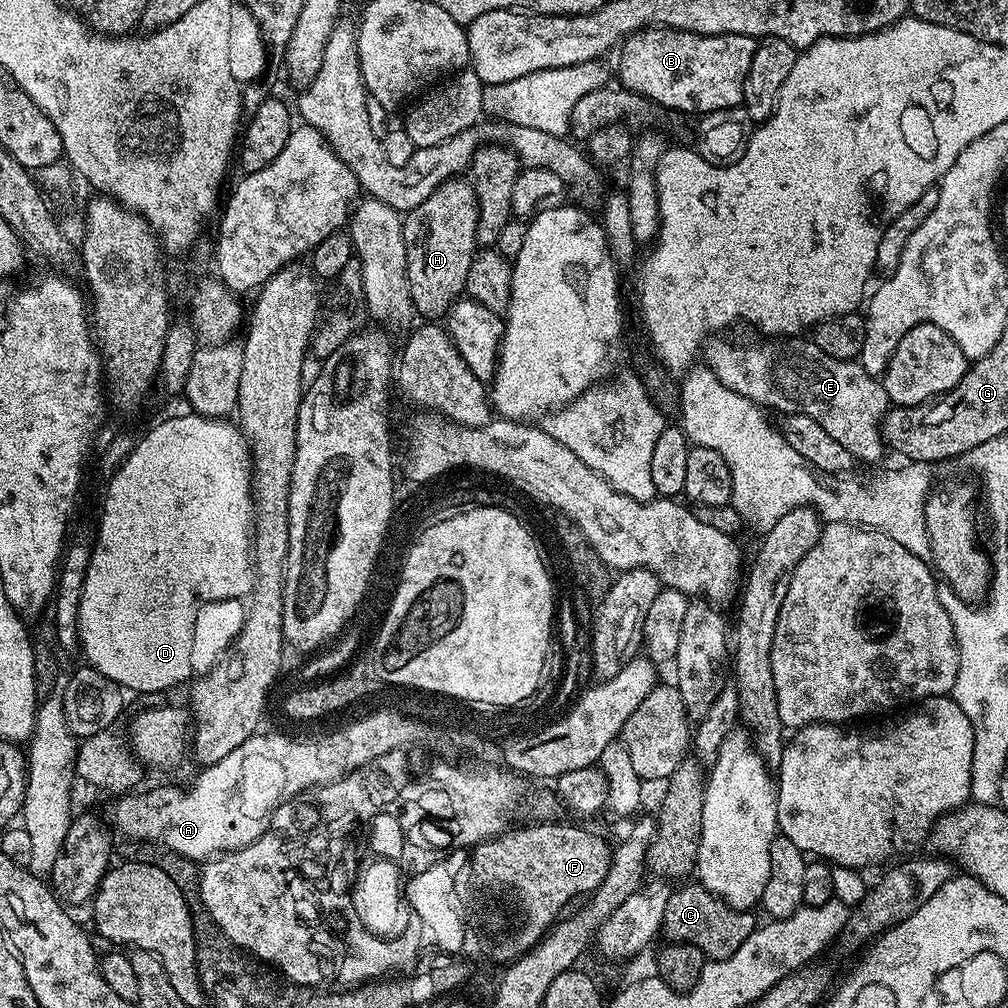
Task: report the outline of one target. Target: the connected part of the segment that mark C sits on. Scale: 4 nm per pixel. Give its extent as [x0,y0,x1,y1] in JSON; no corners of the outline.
[663,882,758,954]

